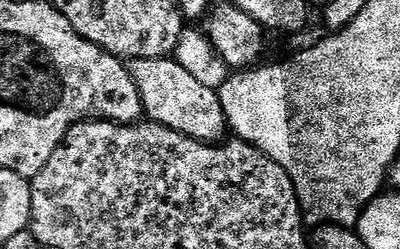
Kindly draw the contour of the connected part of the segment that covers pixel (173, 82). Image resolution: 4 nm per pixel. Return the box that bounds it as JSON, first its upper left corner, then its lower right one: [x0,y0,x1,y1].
[127,58,228,143]

